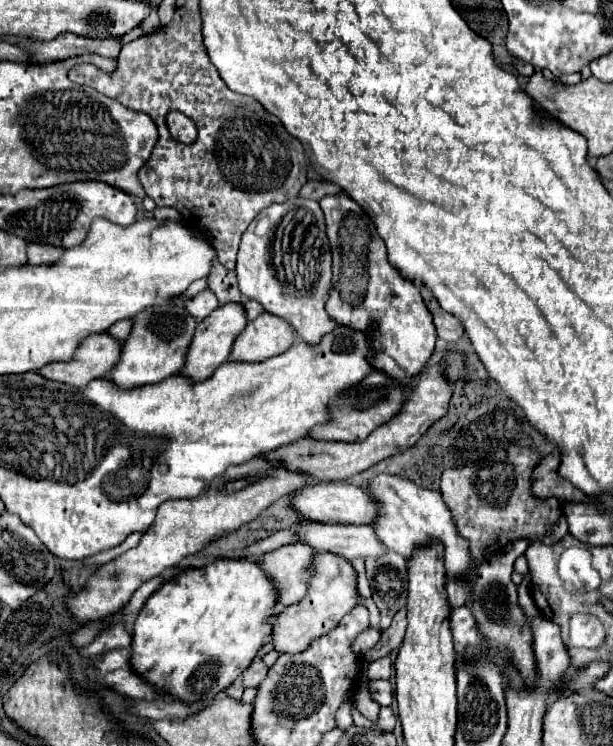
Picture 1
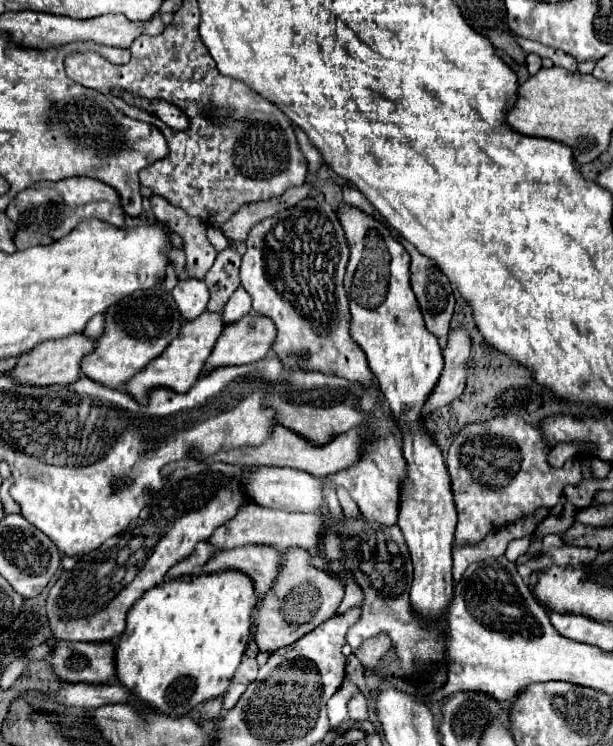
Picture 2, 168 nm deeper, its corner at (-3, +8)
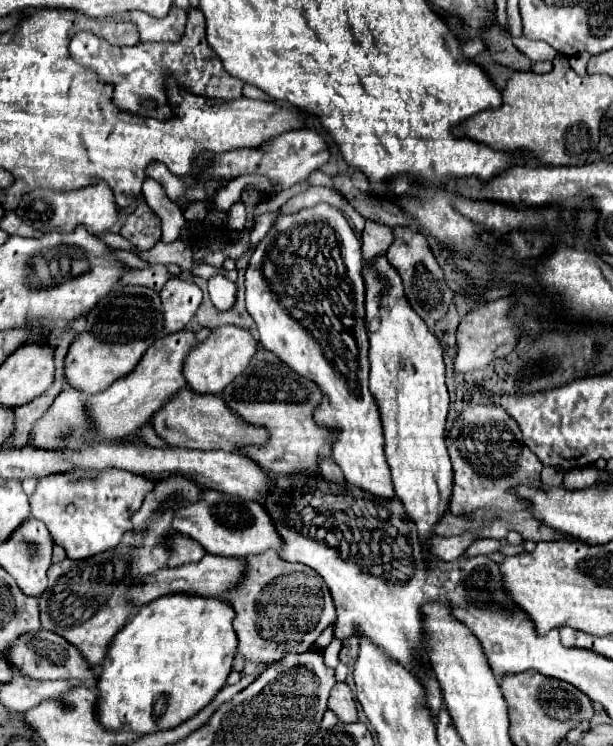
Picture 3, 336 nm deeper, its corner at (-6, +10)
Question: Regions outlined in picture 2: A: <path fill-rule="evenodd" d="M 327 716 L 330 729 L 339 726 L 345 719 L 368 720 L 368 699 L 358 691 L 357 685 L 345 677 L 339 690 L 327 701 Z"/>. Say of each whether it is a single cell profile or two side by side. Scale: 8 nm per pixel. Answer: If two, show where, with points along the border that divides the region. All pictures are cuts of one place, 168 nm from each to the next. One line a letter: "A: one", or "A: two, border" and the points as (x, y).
A: two, border (357, 690), (346, 703), (348, 718)

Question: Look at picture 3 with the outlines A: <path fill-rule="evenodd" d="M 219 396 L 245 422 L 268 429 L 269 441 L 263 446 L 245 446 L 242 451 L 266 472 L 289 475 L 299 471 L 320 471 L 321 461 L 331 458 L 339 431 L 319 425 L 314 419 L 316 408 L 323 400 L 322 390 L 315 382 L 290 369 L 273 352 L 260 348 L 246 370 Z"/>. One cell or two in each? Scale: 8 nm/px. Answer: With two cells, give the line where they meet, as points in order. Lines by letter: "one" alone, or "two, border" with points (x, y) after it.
A: one

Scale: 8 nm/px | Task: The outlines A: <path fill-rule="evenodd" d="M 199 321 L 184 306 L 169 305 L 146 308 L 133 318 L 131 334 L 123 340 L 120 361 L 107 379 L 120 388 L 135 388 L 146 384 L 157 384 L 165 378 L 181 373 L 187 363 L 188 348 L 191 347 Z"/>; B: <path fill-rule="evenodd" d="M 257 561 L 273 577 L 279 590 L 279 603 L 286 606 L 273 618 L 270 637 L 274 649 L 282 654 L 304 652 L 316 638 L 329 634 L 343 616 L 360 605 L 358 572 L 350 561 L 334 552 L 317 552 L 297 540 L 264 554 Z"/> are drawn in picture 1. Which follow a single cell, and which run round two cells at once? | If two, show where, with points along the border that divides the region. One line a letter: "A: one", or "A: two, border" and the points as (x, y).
A: one
B: two, border (319, 552), (314, 557), (314, 566), (309, 579), (307, 594), (299, 602), (286, 607)

